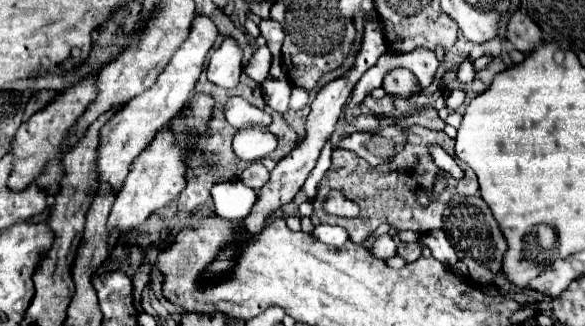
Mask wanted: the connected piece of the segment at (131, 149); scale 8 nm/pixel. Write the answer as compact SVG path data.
M194 17L192 29L188 39L180 45L180 49L170 59L168 67L160 73L156 85L142 93L142 97L136 97L130 101L130 105L124 105L102 129L100 129L100 147L98 147L98 161L96 171L98 179L104 181L114 195L120 193L126 175L130 173L132 161L150 145L150 141L156 137L156 133L166 125L178 109L182 109L188 99L192 97L194 85L202 73L204 57L212 49L214 41L218 37L216 25L208 17Z

